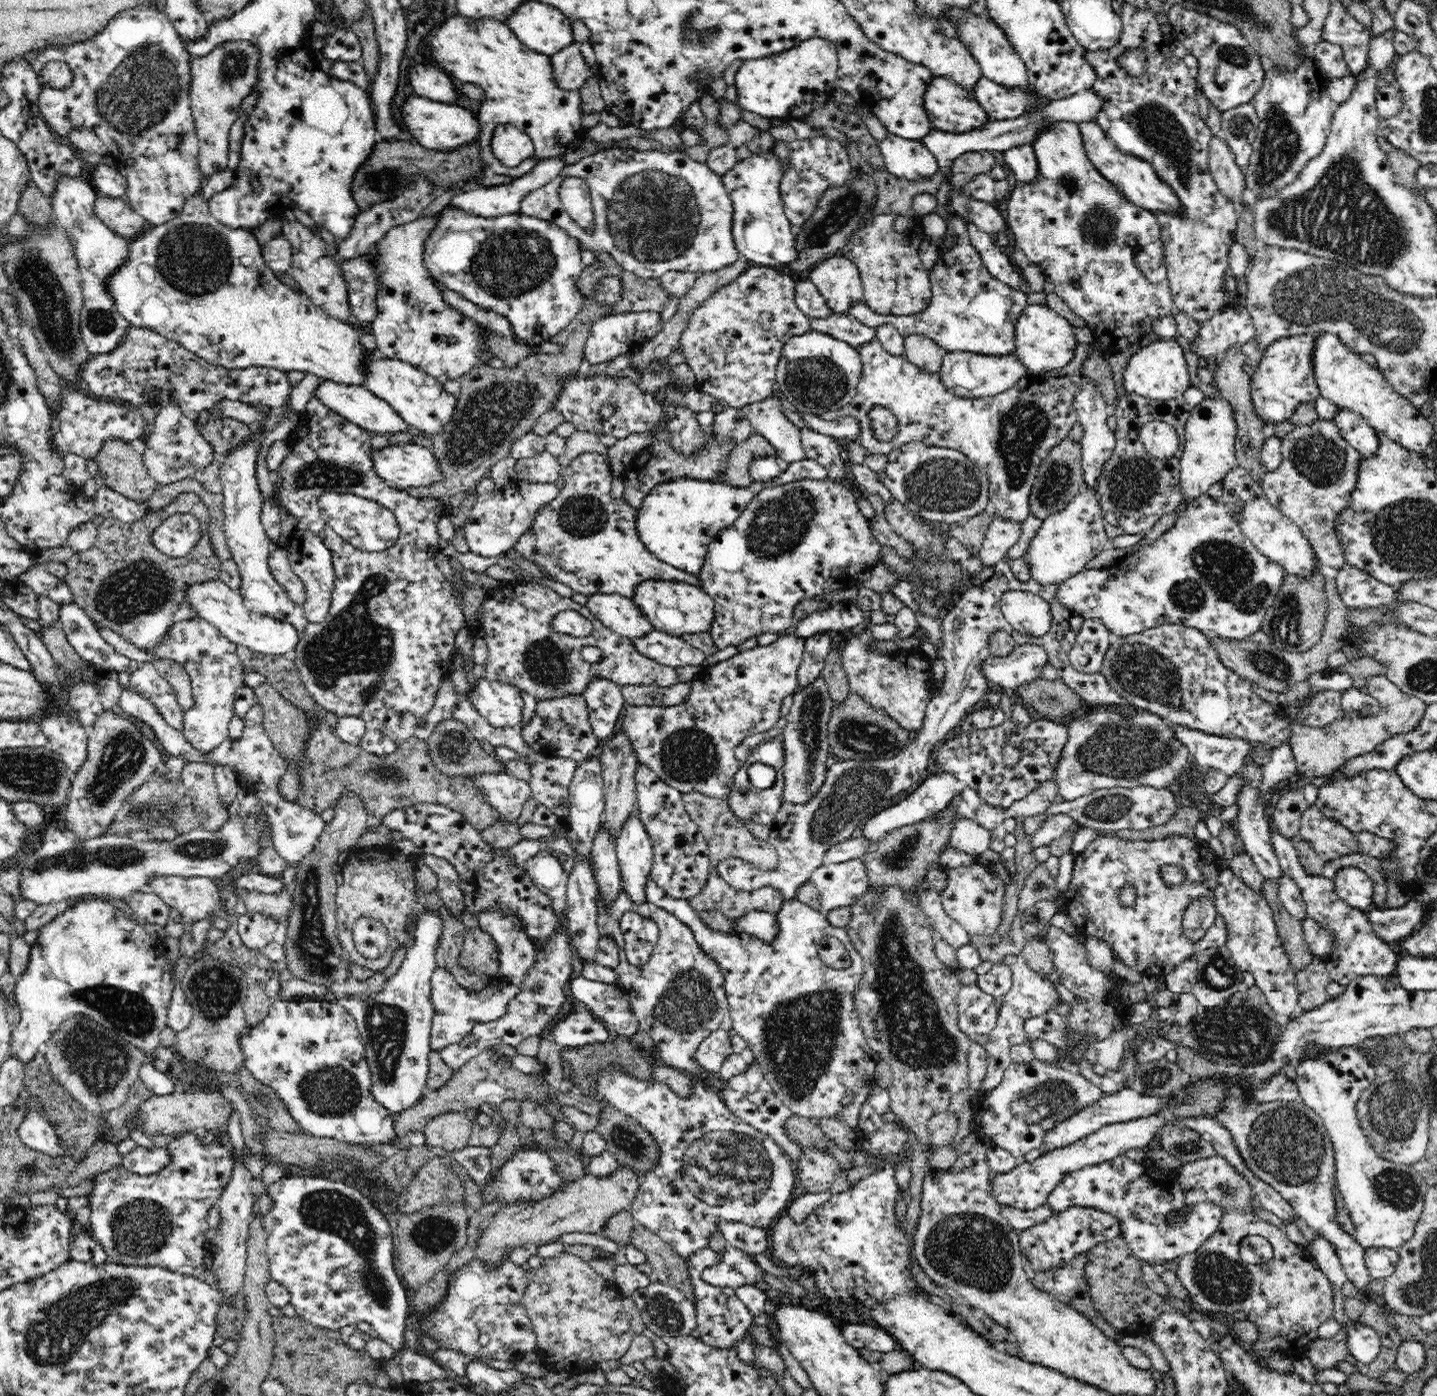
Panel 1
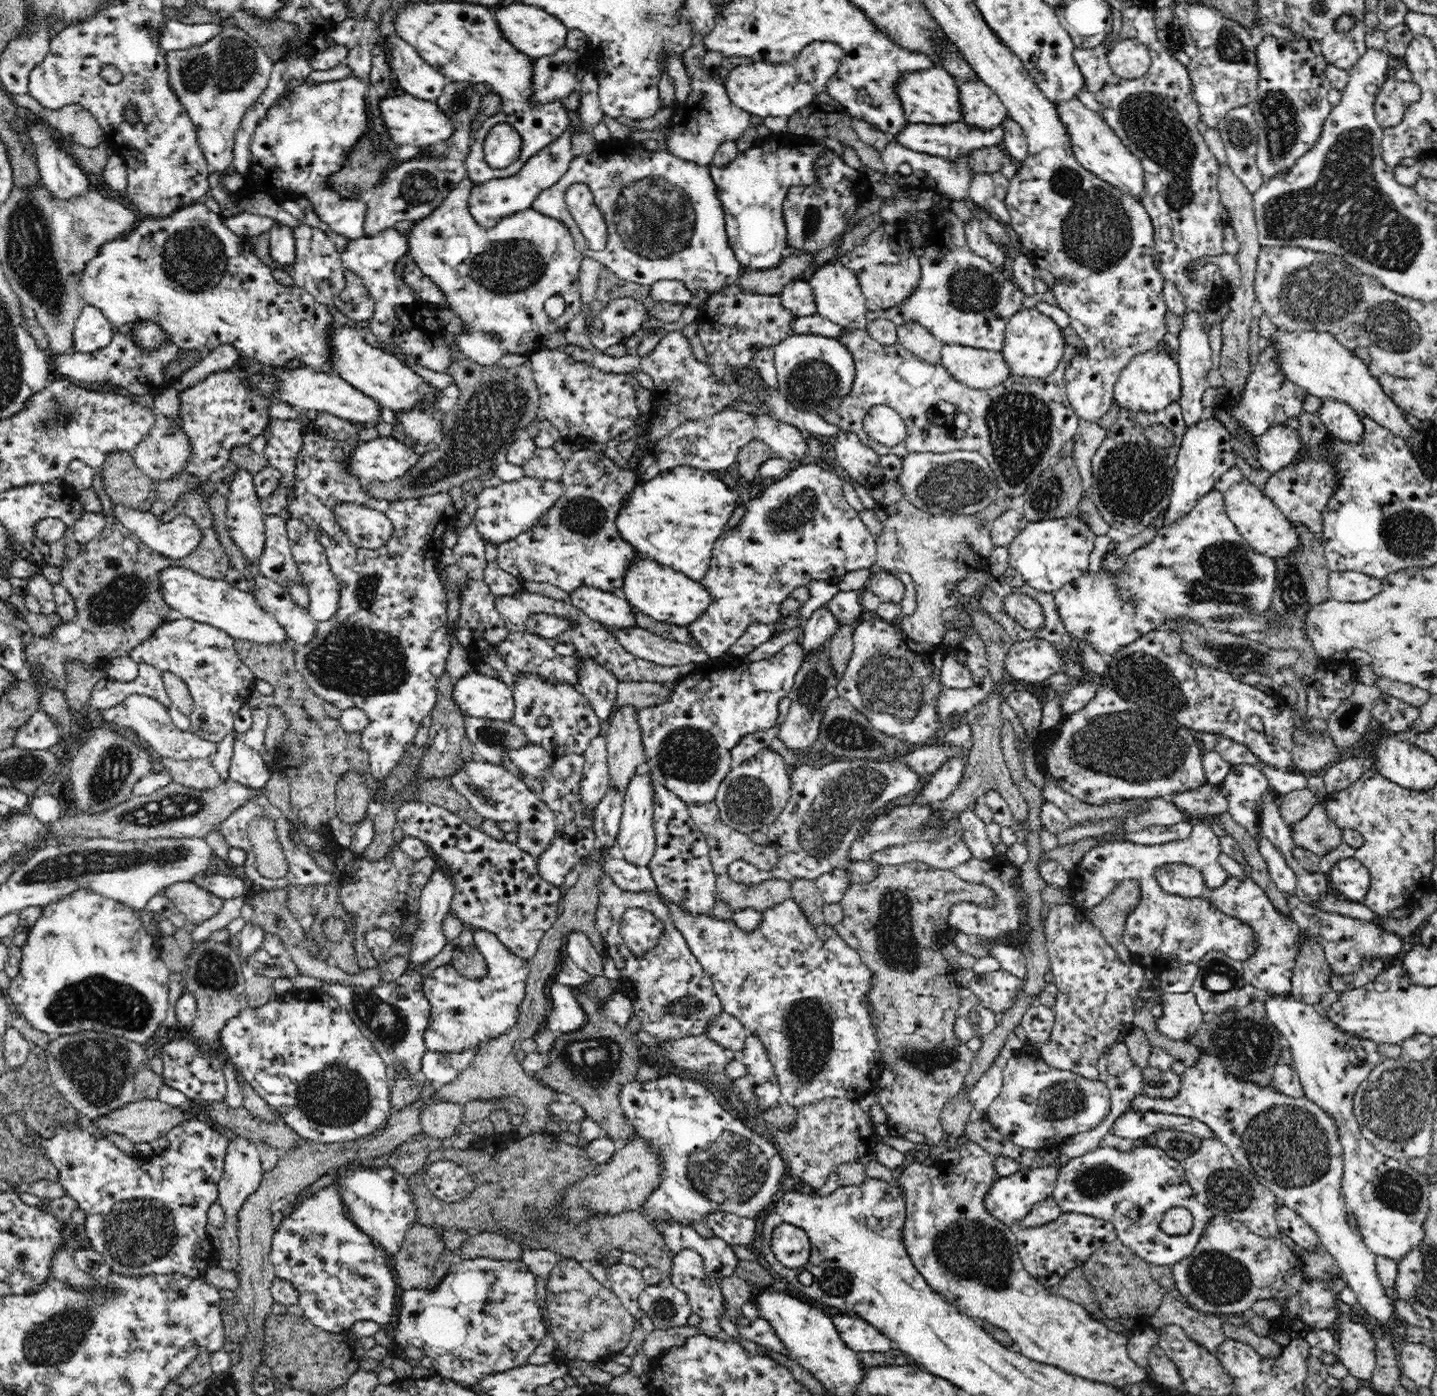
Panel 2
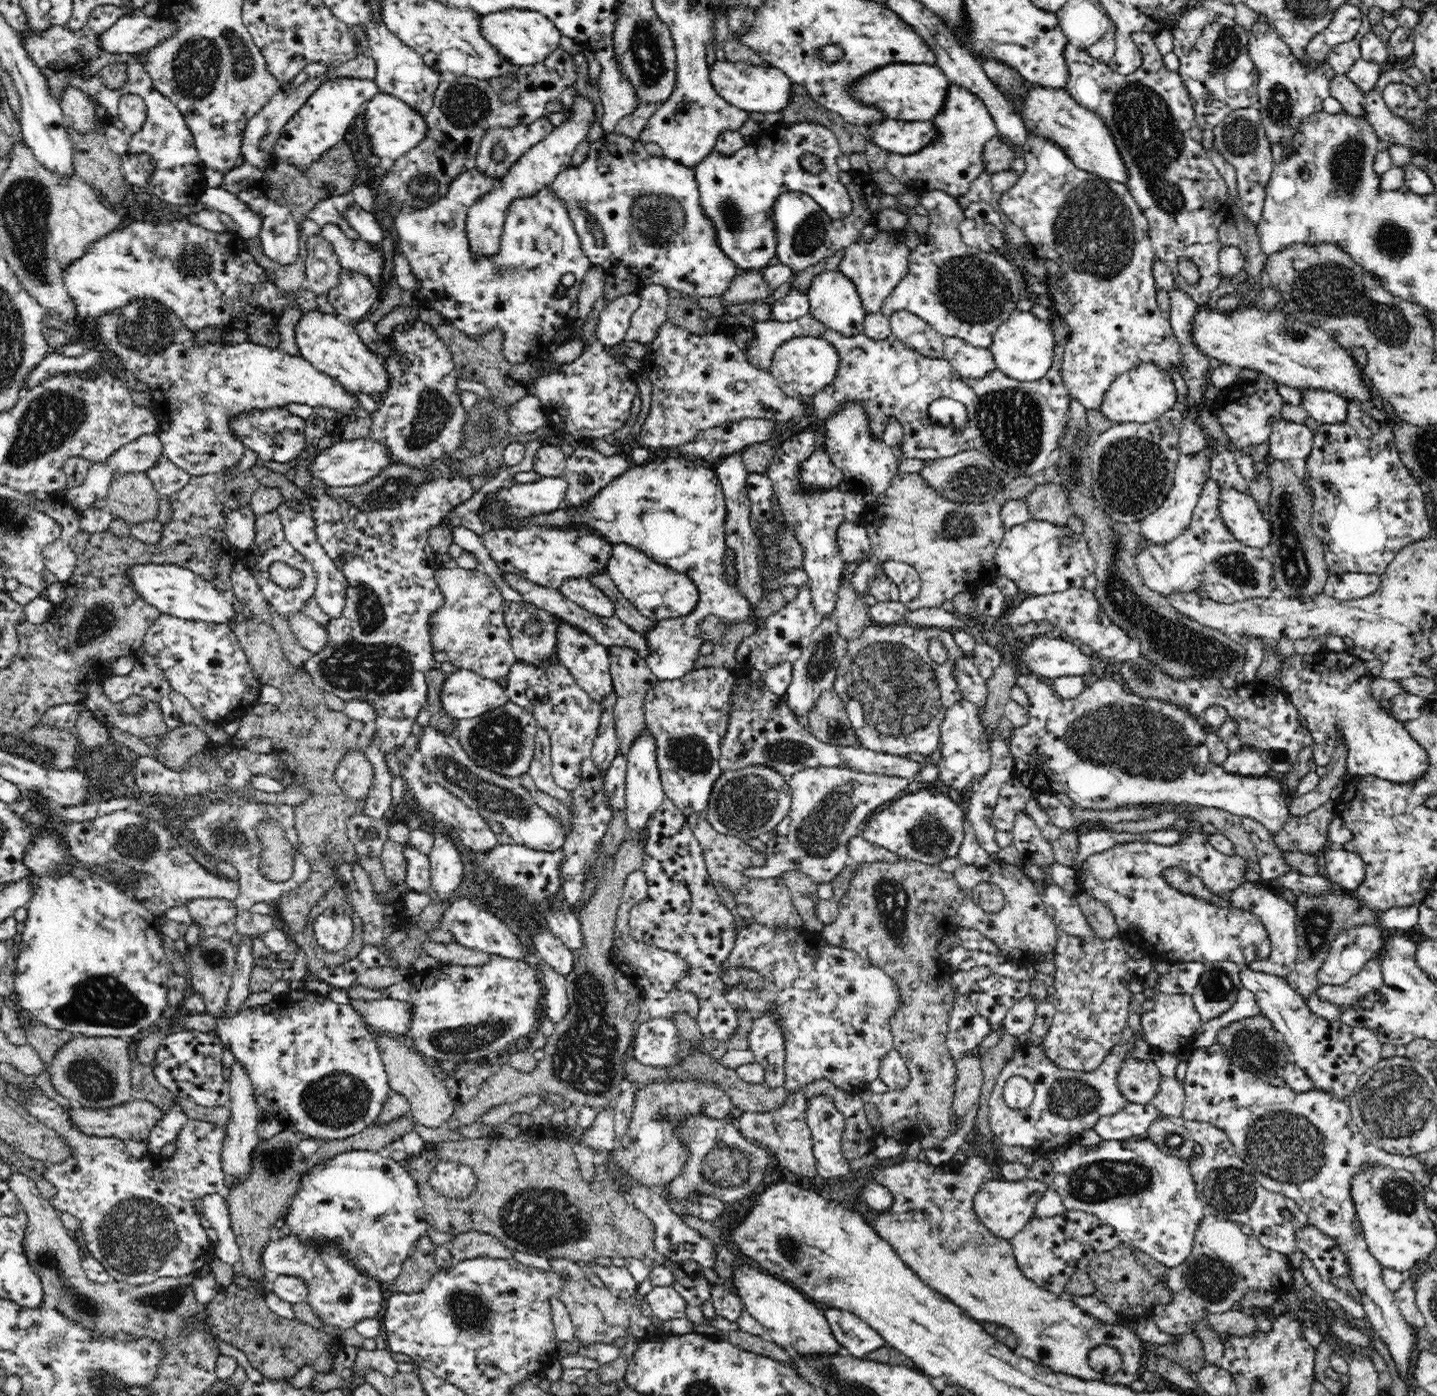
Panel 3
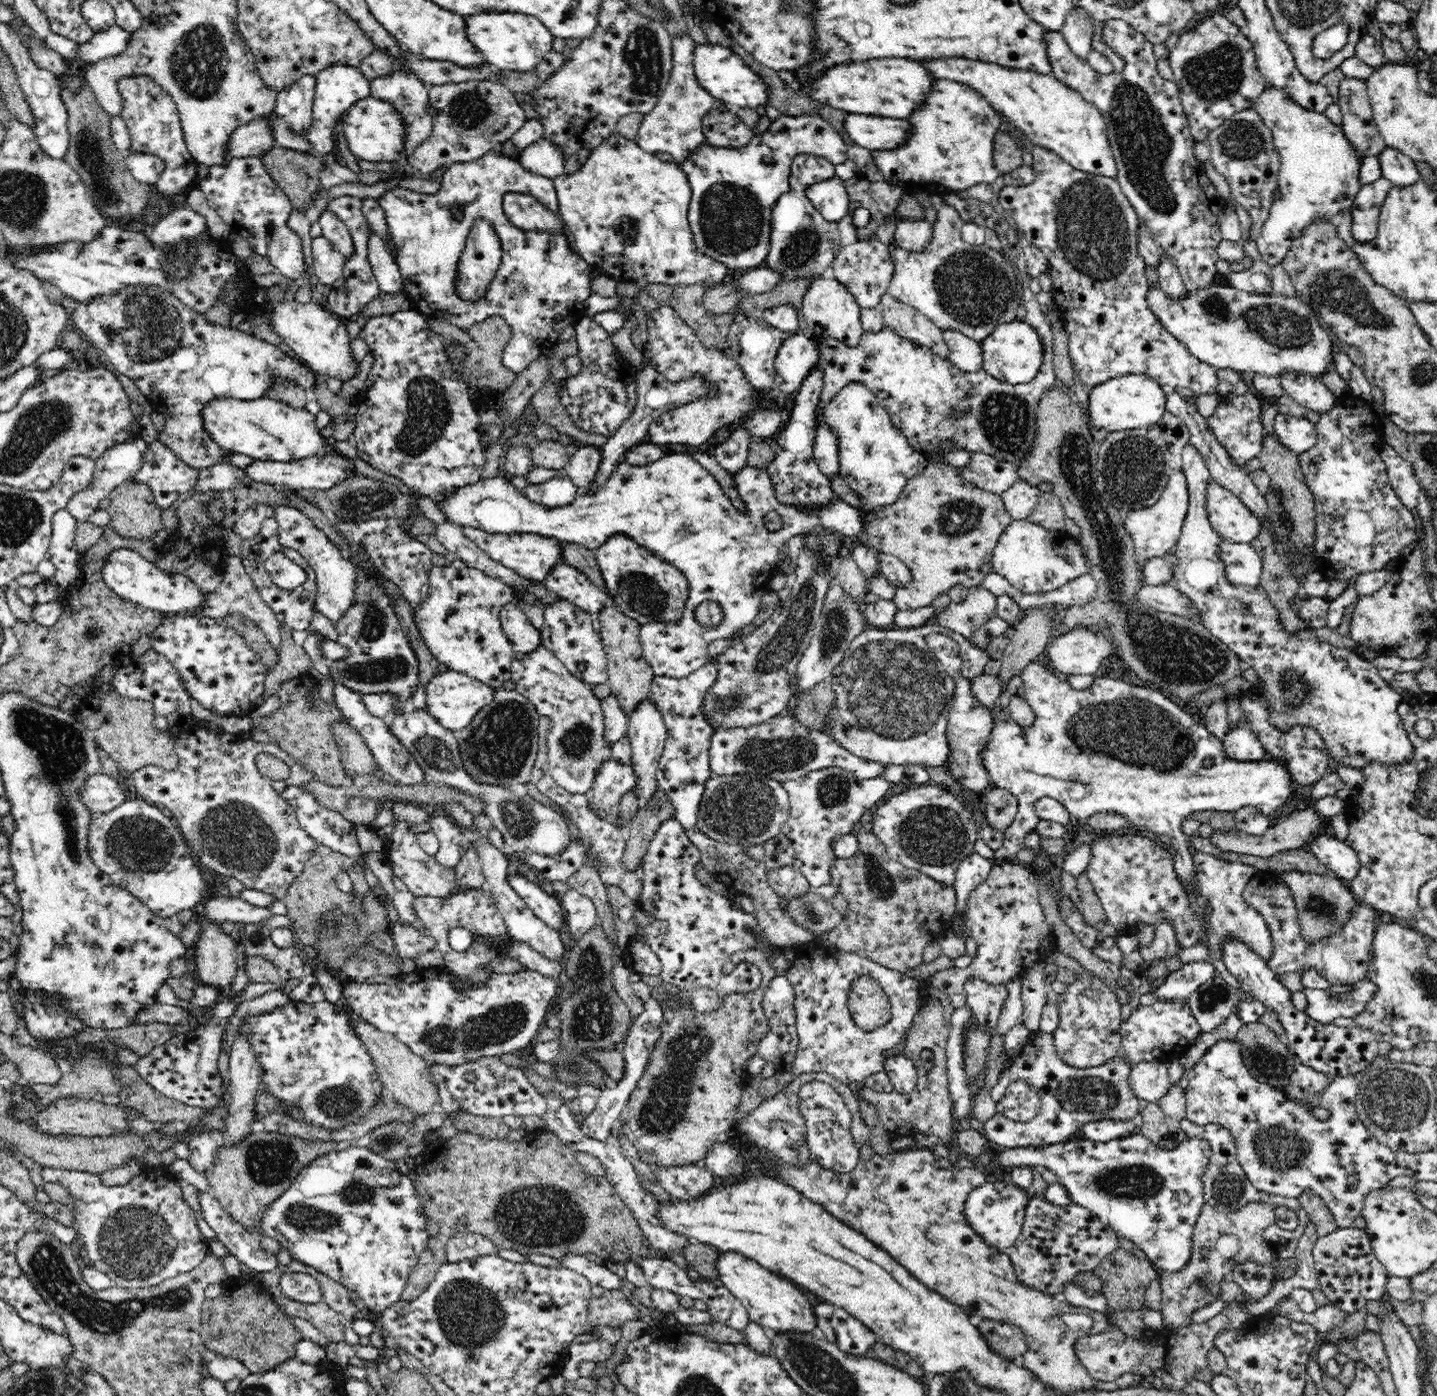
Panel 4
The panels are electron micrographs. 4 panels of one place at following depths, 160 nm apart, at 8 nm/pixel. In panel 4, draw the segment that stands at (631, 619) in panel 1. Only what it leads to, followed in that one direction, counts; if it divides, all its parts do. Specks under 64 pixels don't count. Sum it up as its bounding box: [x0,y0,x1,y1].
[543,563,608,616]

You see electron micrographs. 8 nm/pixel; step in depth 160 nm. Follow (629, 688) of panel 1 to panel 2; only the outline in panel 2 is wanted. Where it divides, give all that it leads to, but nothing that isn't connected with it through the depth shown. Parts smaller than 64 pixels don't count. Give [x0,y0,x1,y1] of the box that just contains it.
[614,682,674,710]

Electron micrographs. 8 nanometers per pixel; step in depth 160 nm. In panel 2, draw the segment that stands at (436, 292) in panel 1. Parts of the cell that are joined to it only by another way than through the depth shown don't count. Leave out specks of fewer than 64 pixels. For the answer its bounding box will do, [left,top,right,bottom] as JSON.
[342,226,455,373]

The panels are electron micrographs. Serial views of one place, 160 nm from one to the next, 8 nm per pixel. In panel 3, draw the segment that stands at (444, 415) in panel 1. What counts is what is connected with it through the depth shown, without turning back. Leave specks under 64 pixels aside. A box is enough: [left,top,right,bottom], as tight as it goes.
[295,311,391,394]

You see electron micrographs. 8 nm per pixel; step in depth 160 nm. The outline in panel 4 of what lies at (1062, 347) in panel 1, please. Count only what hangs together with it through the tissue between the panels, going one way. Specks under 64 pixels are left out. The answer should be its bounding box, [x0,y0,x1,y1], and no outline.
[980,320,1043,384]

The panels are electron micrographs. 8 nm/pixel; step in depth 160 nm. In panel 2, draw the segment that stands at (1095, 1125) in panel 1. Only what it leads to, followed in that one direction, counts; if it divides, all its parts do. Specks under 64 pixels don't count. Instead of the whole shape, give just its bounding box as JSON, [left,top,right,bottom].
[1129,1051,1394,1325]

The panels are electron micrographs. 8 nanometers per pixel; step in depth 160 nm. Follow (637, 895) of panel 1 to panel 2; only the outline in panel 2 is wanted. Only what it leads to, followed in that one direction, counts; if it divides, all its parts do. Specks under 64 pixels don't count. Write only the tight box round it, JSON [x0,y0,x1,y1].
[617,768,655,867]

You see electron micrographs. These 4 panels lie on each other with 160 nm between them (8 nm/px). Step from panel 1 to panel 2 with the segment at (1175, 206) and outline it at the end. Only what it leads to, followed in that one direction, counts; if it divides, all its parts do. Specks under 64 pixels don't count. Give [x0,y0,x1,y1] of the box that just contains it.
[1056,99,1144,200]

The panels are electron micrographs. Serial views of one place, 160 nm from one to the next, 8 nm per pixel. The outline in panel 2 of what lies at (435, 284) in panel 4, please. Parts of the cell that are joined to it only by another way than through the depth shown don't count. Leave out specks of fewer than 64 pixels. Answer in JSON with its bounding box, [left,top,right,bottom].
[407,178,585,365]

